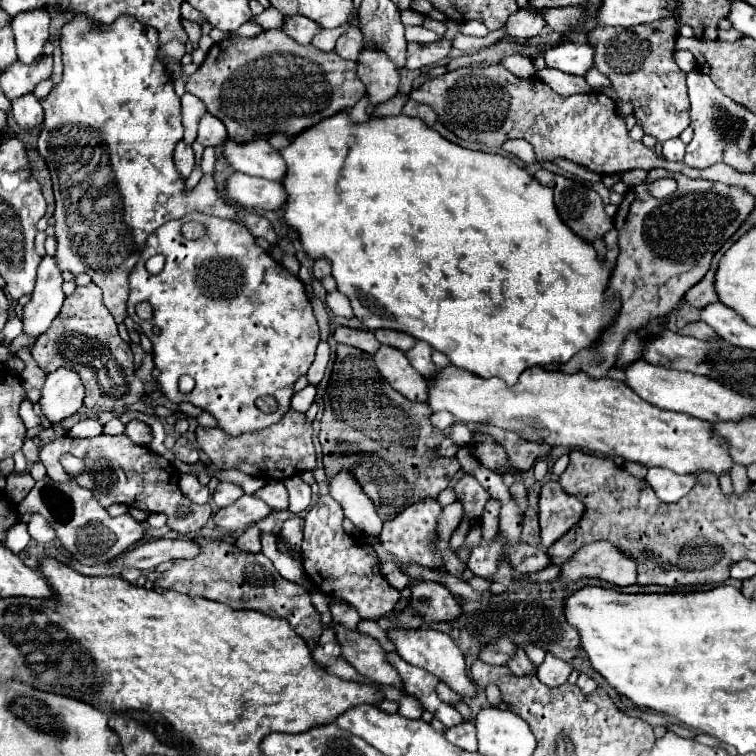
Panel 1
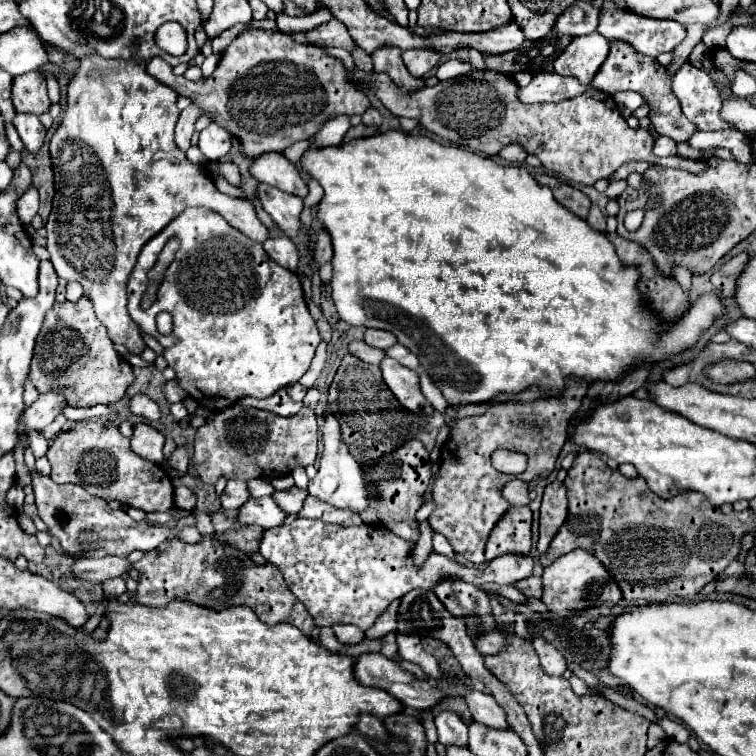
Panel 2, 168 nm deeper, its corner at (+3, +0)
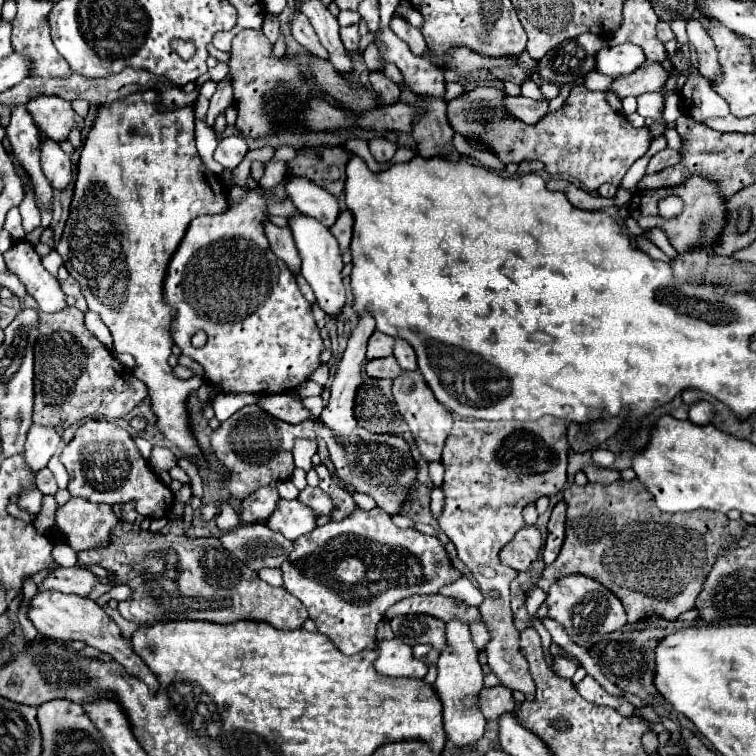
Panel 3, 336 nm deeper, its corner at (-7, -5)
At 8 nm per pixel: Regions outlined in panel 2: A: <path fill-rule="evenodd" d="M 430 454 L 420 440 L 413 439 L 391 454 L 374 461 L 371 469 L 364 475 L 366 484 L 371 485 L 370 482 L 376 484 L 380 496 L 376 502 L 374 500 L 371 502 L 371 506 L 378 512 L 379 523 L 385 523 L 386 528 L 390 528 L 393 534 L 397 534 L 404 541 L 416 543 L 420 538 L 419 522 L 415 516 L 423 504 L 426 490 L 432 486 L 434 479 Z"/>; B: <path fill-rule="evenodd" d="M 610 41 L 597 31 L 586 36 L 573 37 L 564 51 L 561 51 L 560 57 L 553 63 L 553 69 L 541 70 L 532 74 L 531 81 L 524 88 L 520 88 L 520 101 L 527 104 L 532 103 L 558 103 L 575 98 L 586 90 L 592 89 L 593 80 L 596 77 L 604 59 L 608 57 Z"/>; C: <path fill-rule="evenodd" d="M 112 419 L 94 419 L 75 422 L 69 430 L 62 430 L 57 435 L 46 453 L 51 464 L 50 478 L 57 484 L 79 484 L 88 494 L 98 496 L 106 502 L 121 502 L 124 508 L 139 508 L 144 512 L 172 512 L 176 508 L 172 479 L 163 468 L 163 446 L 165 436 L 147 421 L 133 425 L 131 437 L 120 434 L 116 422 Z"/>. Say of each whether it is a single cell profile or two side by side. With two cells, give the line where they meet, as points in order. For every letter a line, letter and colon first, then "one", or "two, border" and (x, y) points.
A: one
B: two, border (552, 70), (561, 75), (573, 76), (586, 89)
C: two, border (131, 437), (130, 446), (136, 453), (162, 465)

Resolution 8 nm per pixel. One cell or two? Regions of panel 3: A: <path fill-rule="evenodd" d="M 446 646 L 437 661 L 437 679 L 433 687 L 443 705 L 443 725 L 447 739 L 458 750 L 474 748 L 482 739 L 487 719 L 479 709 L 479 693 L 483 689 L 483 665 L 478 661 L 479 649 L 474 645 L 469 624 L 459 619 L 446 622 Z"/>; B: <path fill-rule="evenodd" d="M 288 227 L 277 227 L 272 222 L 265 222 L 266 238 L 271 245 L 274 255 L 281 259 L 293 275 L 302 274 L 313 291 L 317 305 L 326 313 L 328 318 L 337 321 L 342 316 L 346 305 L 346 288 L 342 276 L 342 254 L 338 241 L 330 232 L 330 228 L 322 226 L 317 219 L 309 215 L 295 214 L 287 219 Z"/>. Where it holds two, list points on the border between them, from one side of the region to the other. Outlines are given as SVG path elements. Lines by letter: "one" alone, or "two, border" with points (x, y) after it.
A: one
B: two, border (289, 226), (301, 259), (301, 273)

